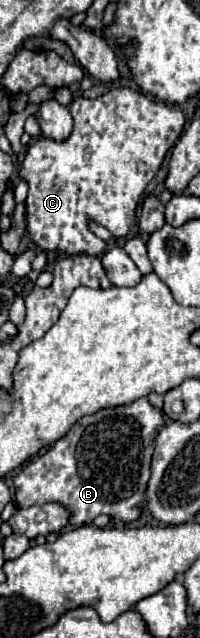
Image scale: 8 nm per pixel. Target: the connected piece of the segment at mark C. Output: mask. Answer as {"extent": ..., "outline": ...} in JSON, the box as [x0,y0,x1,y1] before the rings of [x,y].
{"extent":[18,87,184,255],"outline":[[[114,87],[110,93],[94,101],[72,101],[68,111],[74,119],[74,129],[68,139],[54,141],[50,137],[34,139],[20,165],[18,177],[28,183],[26,197],[26,231],[32,245],[42,251],[64,251],[68,255],[86,253],[102,255],[104,245],[90,231],[88,223],[106,227],[114,237],[126,237],[136,227],[136,205],[146,185],[158,173],[168,149],[176,143],[184,129],[184,115],[176,105],[144,95],[130,87]]]}

